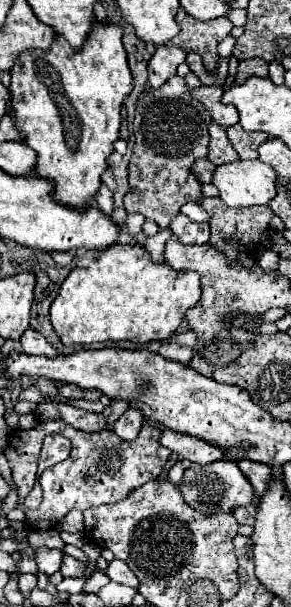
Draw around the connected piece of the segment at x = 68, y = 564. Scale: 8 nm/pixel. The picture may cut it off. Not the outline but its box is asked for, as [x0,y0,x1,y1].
[60,553,84,577]

